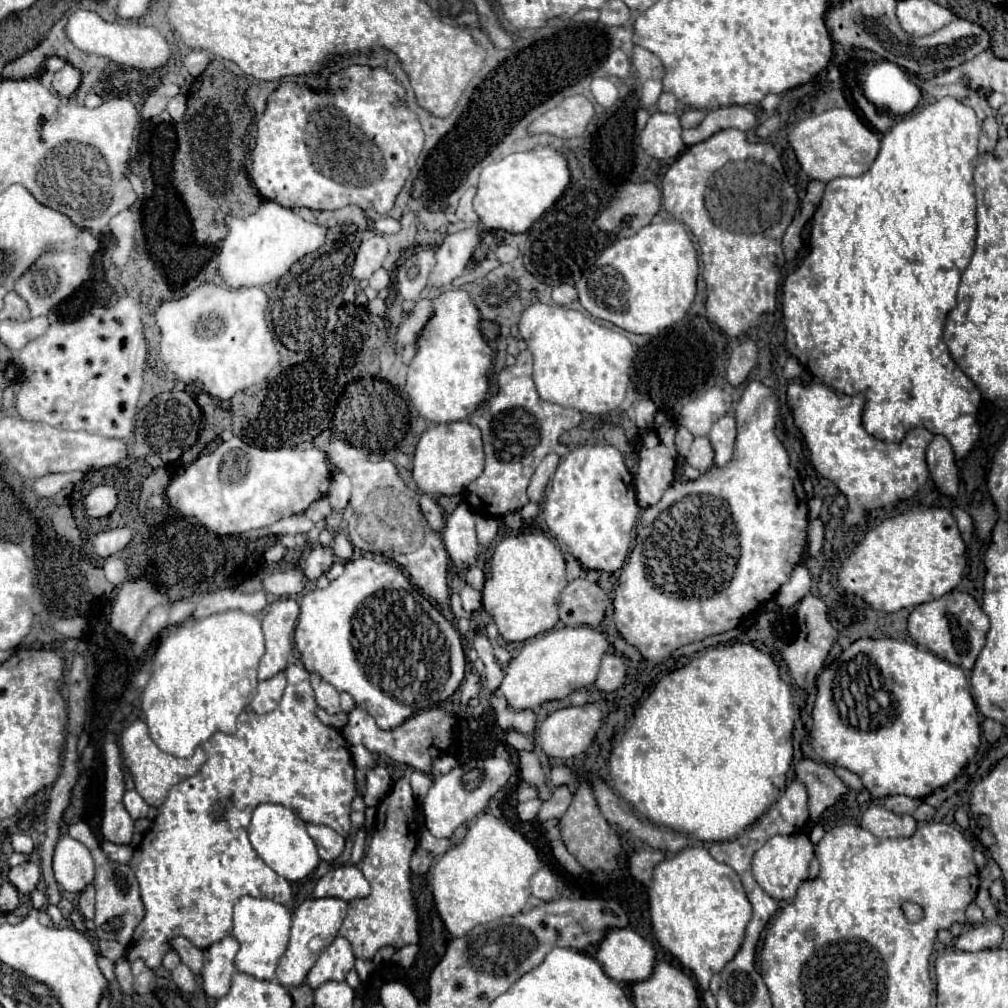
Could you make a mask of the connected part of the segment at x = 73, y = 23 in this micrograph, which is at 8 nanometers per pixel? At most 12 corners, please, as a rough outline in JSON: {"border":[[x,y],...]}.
{"border":[[76,10],[66,34],[84,52],[154,70],[170,44],[154,26]]}

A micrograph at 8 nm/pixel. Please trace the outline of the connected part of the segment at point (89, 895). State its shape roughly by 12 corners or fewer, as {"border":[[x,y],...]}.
{"border":[[88,886],[78,900],[84,918],[94,918],[94,888]]}

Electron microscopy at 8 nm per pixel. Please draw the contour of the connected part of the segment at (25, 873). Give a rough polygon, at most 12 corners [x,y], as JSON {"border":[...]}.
{"border":[[24,862],[10,868],[8,880],[30,894],[40,880],[40,866]]}

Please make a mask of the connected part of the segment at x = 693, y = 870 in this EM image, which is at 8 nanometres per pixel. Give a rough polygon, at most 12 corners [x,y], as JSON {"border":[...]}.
{"border":[[690,846],[652,870],[652,930],[702,990],[740,950],[738,874]]}

